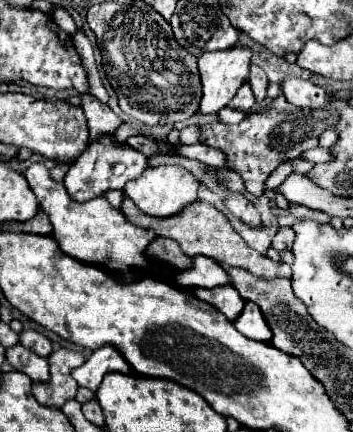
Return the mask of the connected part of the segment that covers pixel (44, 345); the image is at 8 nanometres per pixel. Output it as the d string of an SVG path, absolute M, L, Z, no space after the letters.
M33 329L23 331L23 333L19 335L19 339L21 339L21 345L25 345L27 349L39 353L41 357L49 357L49 353L53 351L51 341L49 341L43 333L39 333L39 331L33 331Z

